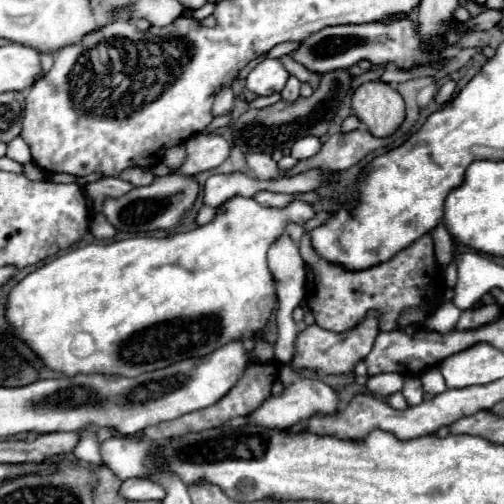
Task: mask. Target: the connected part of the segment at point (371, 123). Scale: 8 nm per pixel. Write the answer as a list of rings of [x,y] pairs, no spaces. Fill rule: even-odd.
[[[382,81],[360,85],[352,97],[354,115],[374,137],[390,137],[404,123],[404,99]]]

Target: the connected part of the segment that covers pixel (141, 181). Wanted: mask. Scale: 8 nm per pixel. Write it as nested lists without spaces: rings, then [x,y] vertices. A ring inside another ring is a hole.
[[[132,167],[132,169],[126,169],[120,173],[122,179],[130,179],[130,183],[134,185],[150,185],[150,181],[154,181],[154,175],[150,169],[144,169],[144,167]]]

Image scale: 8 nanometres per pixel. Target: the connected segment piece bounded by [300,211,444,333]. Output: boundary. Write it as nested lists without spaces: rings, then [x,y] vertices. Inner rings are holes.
[[[322,211],[314,219],[310,219],[304,225],[304,235],[300,241],[300,255],[306,263],[306,273],[308,273],[306,303],[308,303],[310,311],[314,313],[314,319],[320,327],[324,327],[328,331],[342,333],[342,331],[348,331],[354,325],[358,325],[370,309],[378,309],[382,313],[380,329],[392,331],[392,329],[398,329],[396,319],[398,319],[400,311],[414,307],[414,305],[434,307],[436,297],[440,297],[444,291],[444,281],[442,281],[444,275],[436,267],[434,245],[432,245],[430,233],[422,235],[418,241],[414,241],[414,245],[408,245],[406,249],[398,251],[386,263],[374,265],[364,271],[348,271],[342,265],[328,263],[326,259],[318,257],[312,249],[310,233],[316,227],[326,225],[330,221],[330,217],[332,217],[330,213]],[[424,297],[428,297],[428,299],[424,299]]]

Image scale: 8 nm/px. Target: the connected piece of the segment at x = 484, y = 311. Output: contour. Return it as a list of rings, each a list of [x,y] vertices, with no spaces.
[[[480,305],[480,307],[470,307],[466,311],[462,311],[456,329],[460,331],[468,331],[468,329],[478,329],[486,323],[492,323],[500,317],[502,309],[498,305]]]

